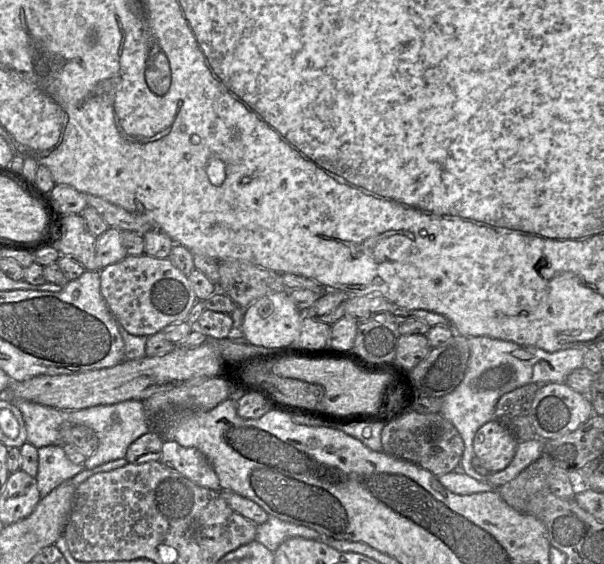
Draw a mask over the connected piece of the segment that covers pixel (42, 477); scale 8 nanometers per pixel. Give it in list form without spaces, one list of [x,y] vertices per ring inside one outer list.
[[[60,445],[38,448],[38,472],[36,480],[41,499],[66,480],[84,470],[83,464],[76,465],[66,456]]]

